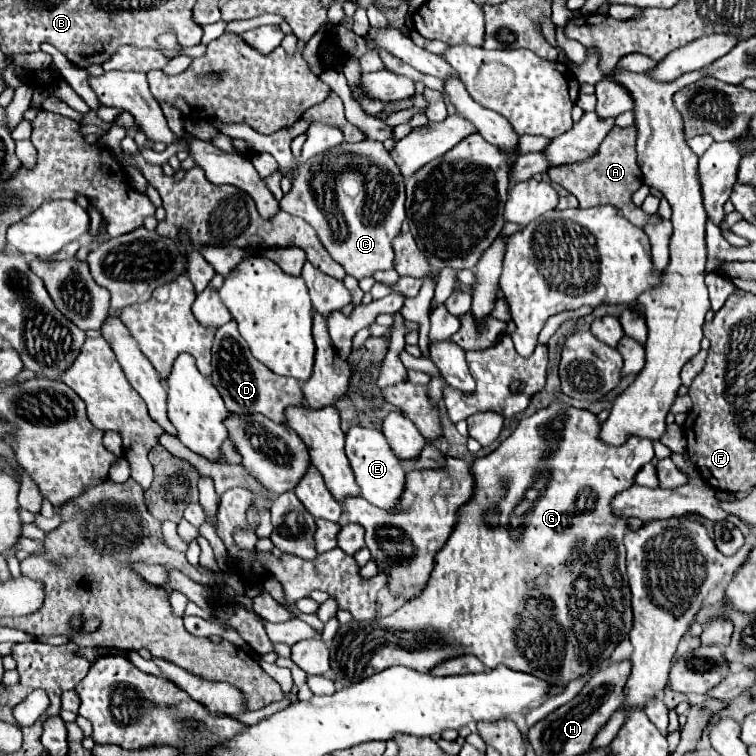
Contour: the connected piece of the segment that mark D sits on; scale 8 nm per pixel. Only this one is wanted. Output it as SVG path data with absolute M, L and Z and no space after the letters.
M229 321L227 325L219 327L213 341L213 375L211 381L221 393L225 405L233 413L263 413L265 417L273 421L285 421L283 409L289 405L303 403L303 393L293 377L281 377L273 375L269 367L265 367L261 361L257 361L245 339L237 331L237 323Z

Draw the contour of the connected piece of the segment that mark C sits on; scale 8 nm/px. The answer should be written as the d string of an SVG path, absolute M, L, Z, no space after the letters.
M379 141L339 143L323 155L303 163L293 177L293 189L279 207L305 219L331 257L355 279L373 277L377 271L395 269L393 239L405 221L403 177Z

